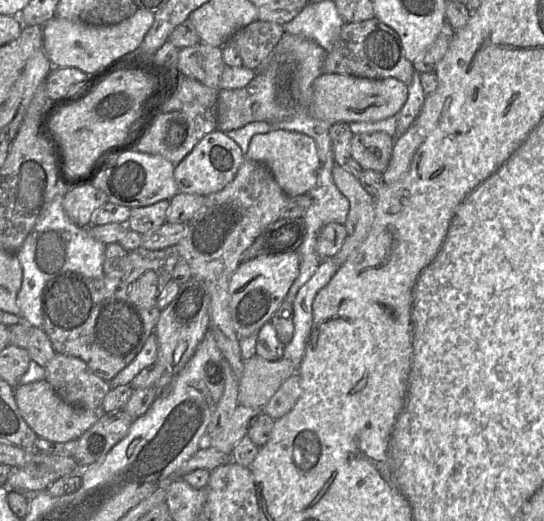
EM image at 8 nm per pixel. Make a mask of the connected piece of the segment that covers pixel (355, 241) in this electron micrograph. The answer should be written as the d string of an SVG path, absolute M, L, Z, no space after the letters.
M334 164L332 176L336 186L350 203L344 223L347 236L339 252L332 258L328 258L342 265L370 232L375 219L375 205L374 197L363 188L359 179L343 166Z

